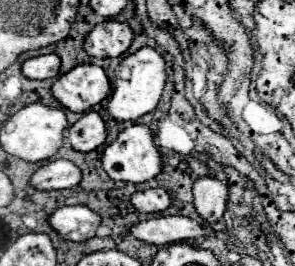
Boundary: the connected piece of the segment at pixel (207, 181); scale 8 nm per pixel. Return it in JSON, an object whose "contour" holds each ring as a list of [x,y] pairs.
{"contour":[[[202,176],[194,182],[194,208],[208,222],[214,224],[222,218],[228,202],[228,180]]]}

